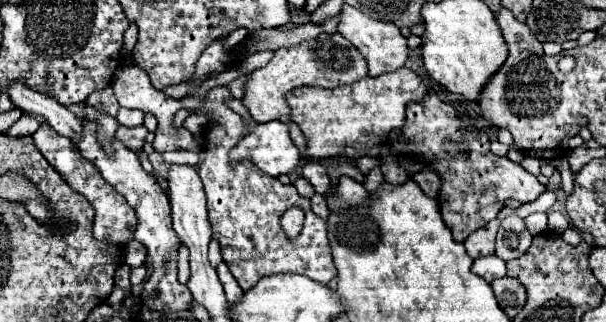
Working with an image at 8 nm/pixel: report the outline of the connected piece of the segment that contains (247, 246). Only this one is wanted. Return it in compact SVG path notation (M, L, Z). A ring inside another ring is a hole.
M213 87L209 91L207 101L203 103L203 107L197 109L197 111L207 111L209 121L211 121L211 125L205 127L207 147L205 147L205 159L199 165L199 177L203 181L203 189L205 189L205 195L207 195L207 217L209 217L211 229L213 229L213 237L221 243L223 261L227 263L227 267L231 269L233 277L237 279L237 283L241 285L243 291L251 289L261 277L275 275L275 273L299 273L299 275L305 275L305 277L309 277L317 283L327 285L329 281L335 279L337 271L335 271L335 265L333 265L333 259L331 259L331 245L327 241L327 225L321 217L317 217L311 211L309 199L299 197L293 185L283 185L279 179L261 173L255 165L251 165L251 161L241 161L235 167L229 165L227 155L235 147L239 137L245 137L247 127L245 127L243 119L225 105L227 97L231 97L227 87ZM291 207L301 207L303 213L305 213L303 229L295 239L289 239L285 235L285 231L281 229L281 225L279 225L283 213Z

